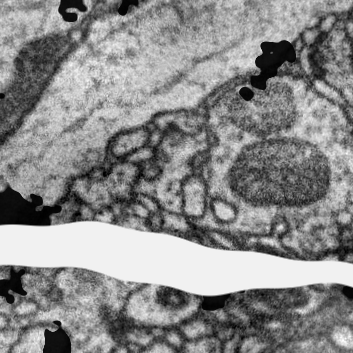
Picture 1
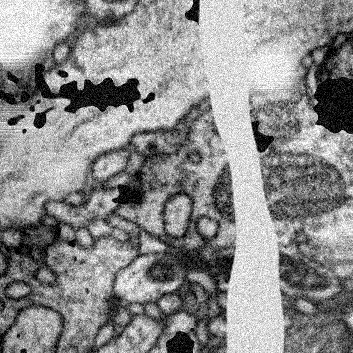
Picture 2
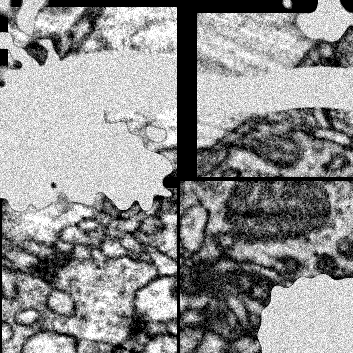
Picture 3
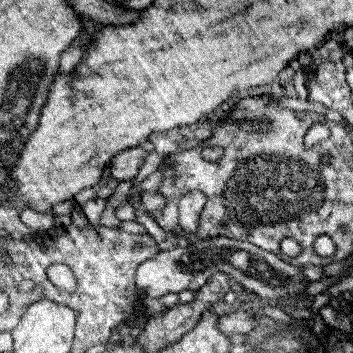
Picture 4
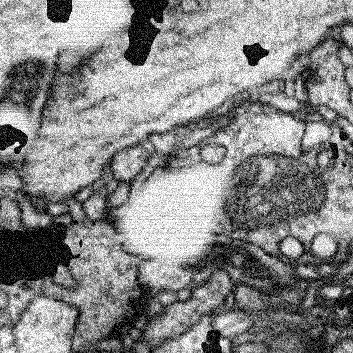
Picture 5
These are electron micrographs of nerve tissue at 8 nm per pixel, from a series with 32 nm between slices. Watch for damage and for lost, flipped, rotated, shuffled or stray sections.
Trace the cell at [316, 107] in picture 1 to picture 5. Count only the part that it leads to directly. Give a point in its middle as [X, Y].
[266, 188]

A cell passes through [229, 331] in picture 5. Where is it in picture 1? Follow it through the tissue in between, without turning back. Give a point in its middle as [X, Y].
[253, 346]

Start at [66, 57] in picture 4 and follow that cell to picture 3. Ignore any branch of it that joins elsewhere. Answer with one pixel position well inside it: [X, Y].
[83, 28]

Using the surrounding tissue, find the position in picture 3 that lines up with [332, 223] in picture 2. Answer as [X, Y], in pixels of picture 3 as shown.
[311, 244]

